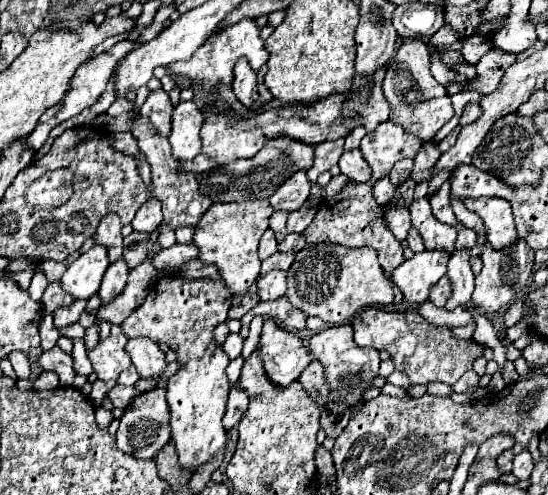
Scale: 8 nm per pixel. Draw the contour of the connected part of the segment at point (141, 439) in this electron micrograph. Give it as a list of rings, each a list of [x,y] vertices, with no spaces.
[[[149,390],[137,396],[123,412],[119,430],[117,430],[117,448],[125,454],[135,458],[155,458],[159,450],[169,442],[171,428],[169,428],[169,406],[165,400],[165,390]]]

